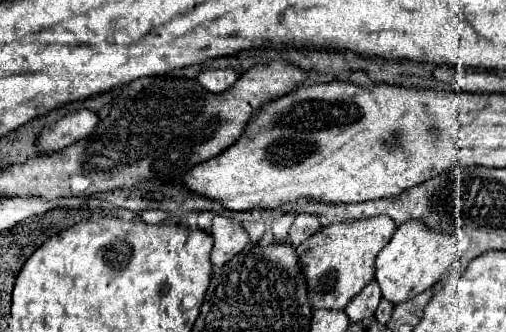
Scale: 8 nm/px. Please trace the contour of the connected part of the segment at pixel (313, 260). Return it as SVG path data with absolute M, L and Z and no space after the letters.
M387 215L335 223L319 229L305 243L297 247L299 265L307 277L307 299L313 309L343 311L347 303L375 277L375 257L391 241L395 223Z

